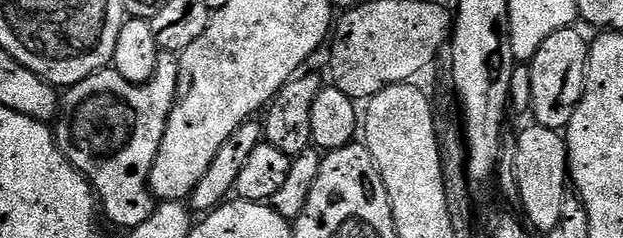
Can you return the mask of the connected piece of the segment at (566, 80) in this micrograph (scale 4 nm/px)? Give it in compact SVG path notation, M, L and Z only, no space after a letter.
M572 26L557 30L557 34L549 34L545 42L541 42L541 50L529 61L531 67L531 112L534 123L554 128L566 129L573 118L573 110L583 97L585 78L587 77L588 37L578 32L578 27Z

